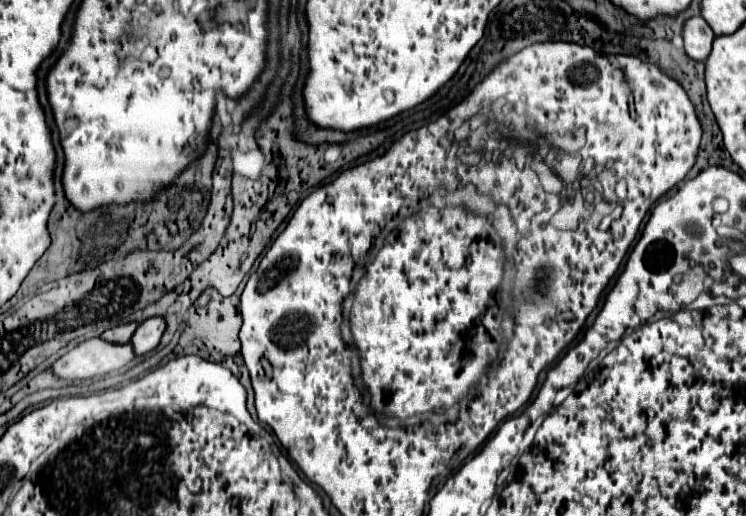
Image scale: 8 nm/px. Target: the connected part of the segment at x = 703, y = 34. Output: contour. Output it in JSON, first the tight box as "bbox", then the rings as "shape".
{"bbox":[683,15,715,61],"shape":[[[695,15],[683,23],[683,49],[695,61],[705,61],[711,51],[711,39],[715,33],[707,27],[707,21],[701,15]]]}

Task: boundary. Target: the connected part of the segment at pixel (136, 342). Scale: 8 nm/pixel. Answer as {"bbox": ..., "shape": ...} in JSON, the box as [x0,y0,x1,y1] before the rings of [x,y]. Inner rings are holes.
{"bbox":[131,317,165,355],"shape":[[[151,317],[151,319],[143,321],[143,323],[135,329],[135,333],[133,333],[133,337],[131,337],[131,345],[133,345],[135,355],[145,355],[145,353],[153,351],[153,349],[159,345],[159,339],[161,339],[163,331],[165,331],[163,319]]]}

